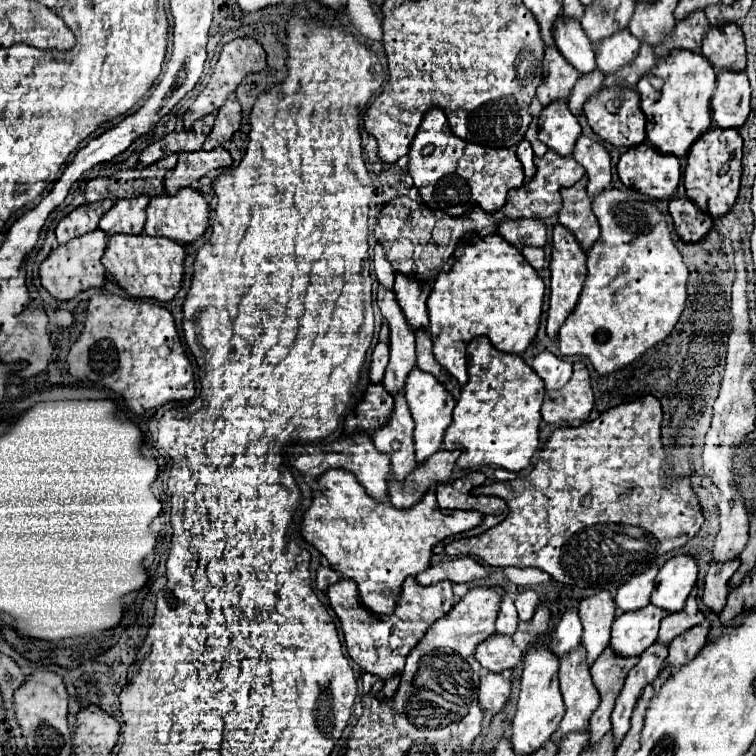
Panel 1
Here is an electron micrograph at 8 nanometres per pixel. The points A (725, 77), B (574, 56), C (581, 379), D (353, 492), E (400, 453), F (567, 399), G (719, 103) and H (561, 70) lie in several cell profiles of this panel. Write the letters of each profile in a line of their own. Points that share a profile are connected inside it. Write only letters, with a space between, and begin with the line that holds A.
A G
B
C F
D
E
H

